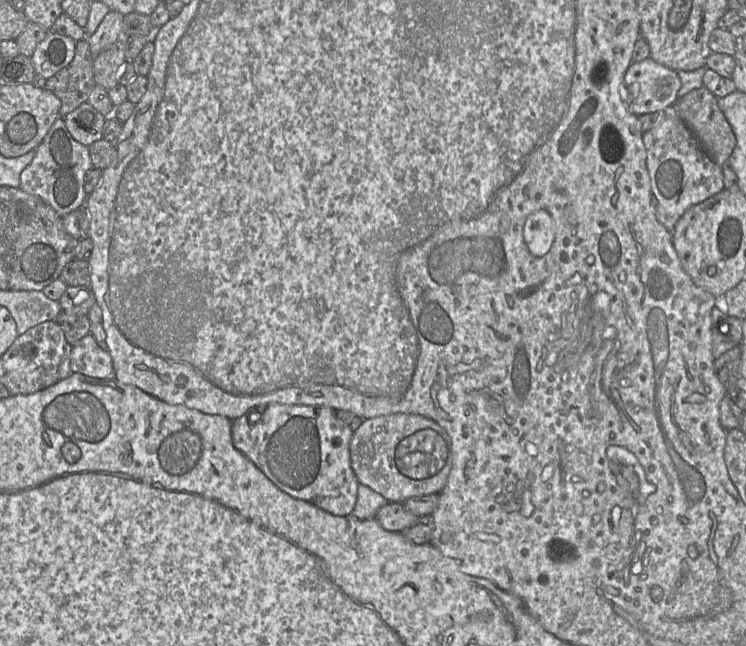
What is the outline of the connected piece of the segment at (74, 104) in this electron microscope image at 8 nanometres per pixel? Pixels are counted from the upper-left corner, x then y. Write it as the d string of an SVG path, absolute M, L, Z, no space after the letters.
M87 39L77 41L72 61L46 80L44 88L55 94L61 101L62 118L87 102L96 86L93 59Z

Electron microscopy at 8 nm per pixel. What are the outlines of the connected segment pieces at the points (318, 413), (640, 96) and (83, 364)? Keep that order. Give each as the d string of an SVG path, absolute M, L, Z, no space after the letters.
M270 403L266 406L259 406L249 410L241 417L232 420L232 441L234 447L252 461L257 468L259 468L267 478L276 485L281 491L288 495L311 503L322 510L325 510L336 516L350 515L355 507L357 501L357 493L359 481L351 467L350 460L350 442L353 436L352 428L337 418L334 410L329 407L313 406L313 405L287 405L280 403Z
M651 57L633 62L625 73L630 110L637 116L662 112L678 99L681 80L678 73Z
M90 333L73 345L71 370L94 378L113 378L110 353L102 349Z

